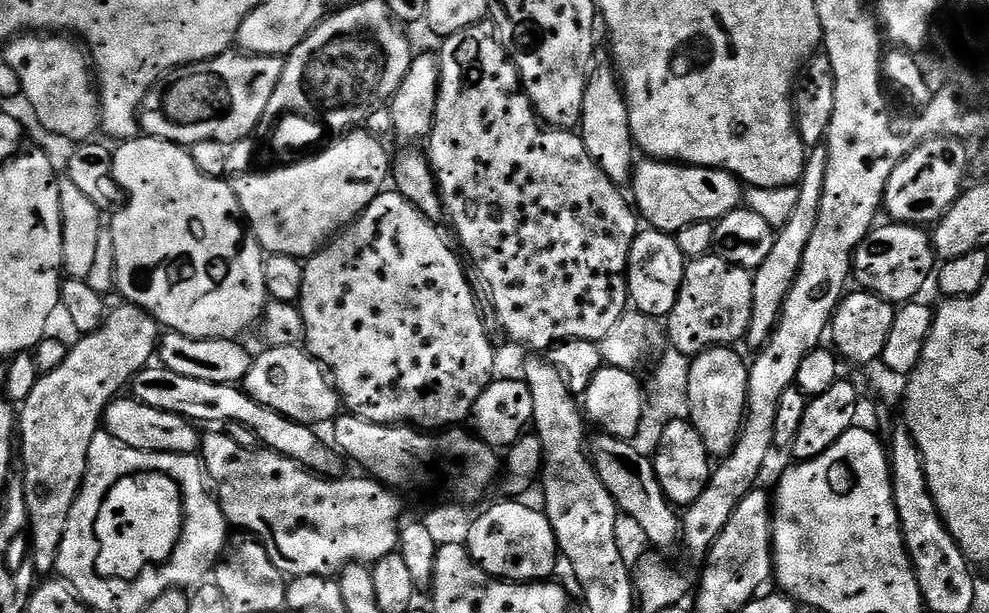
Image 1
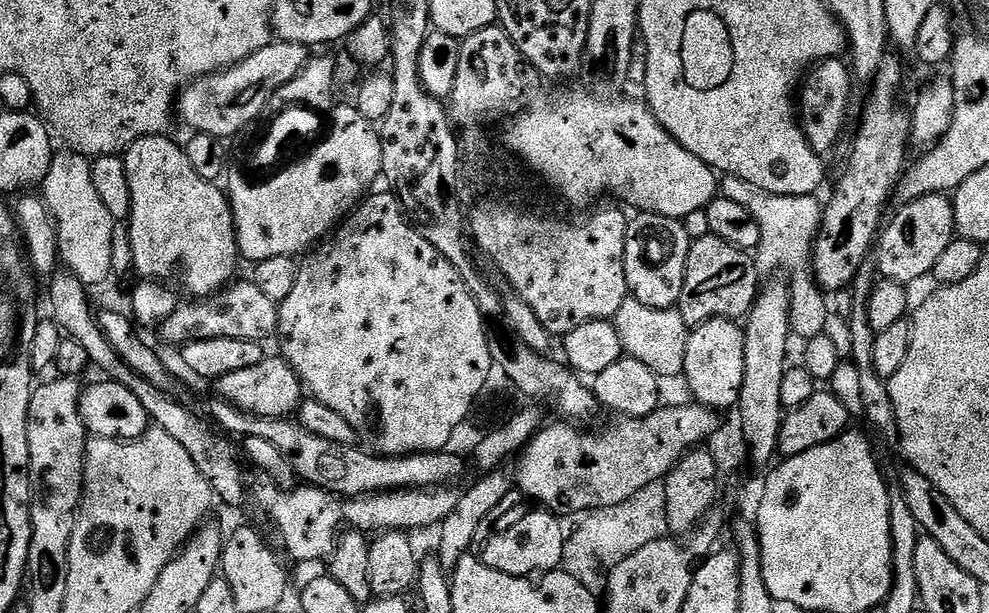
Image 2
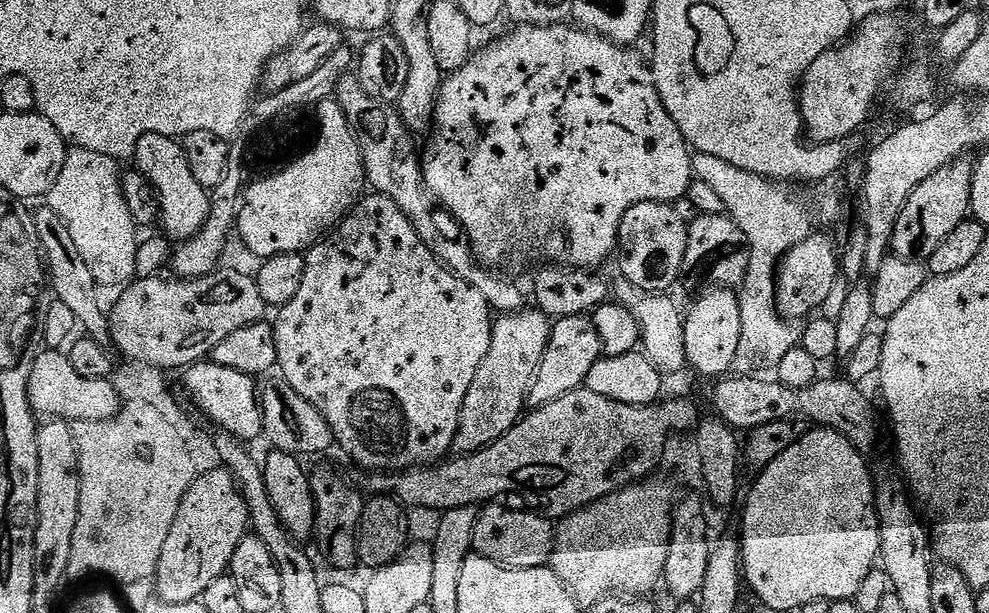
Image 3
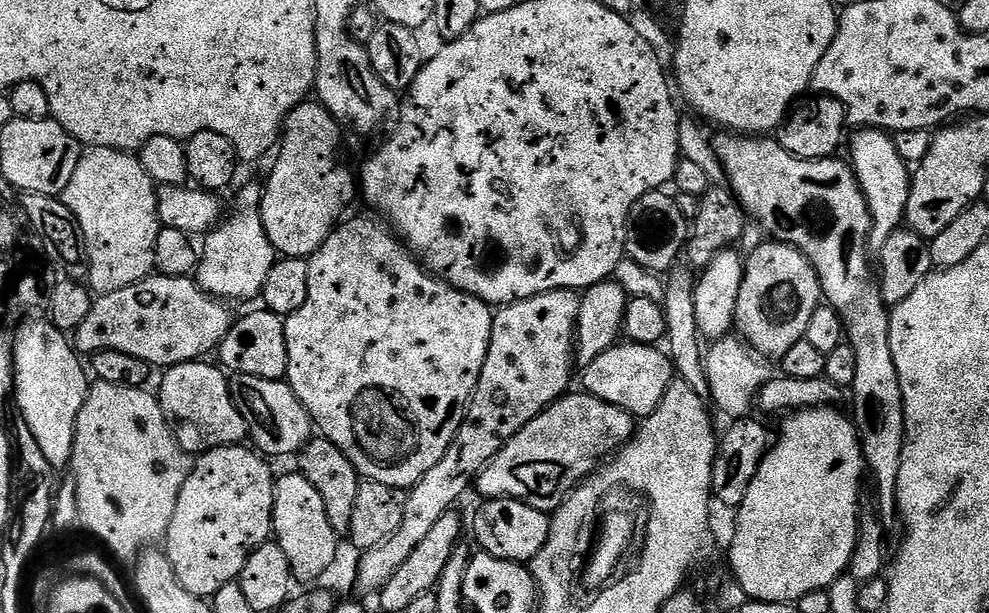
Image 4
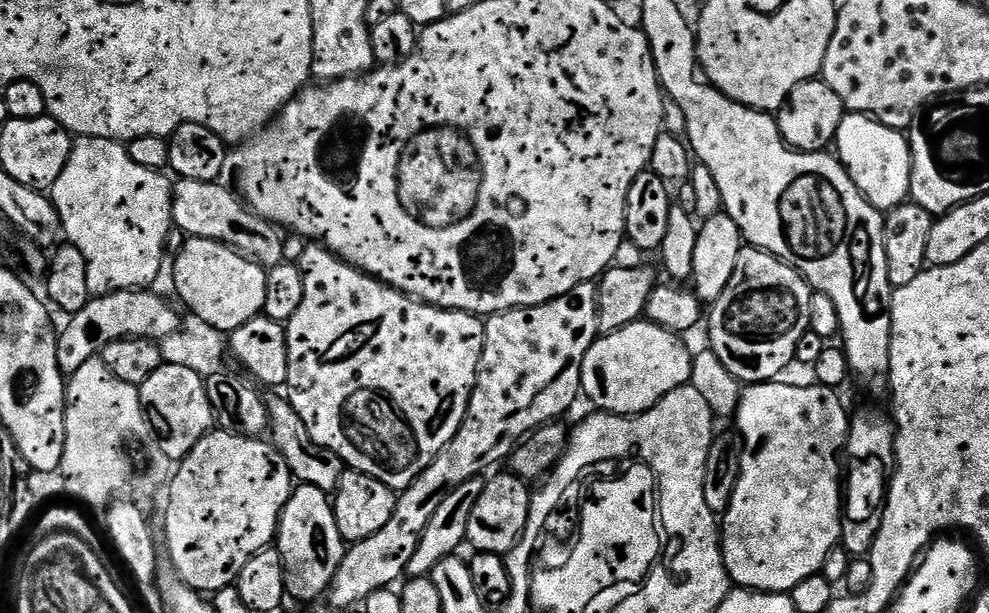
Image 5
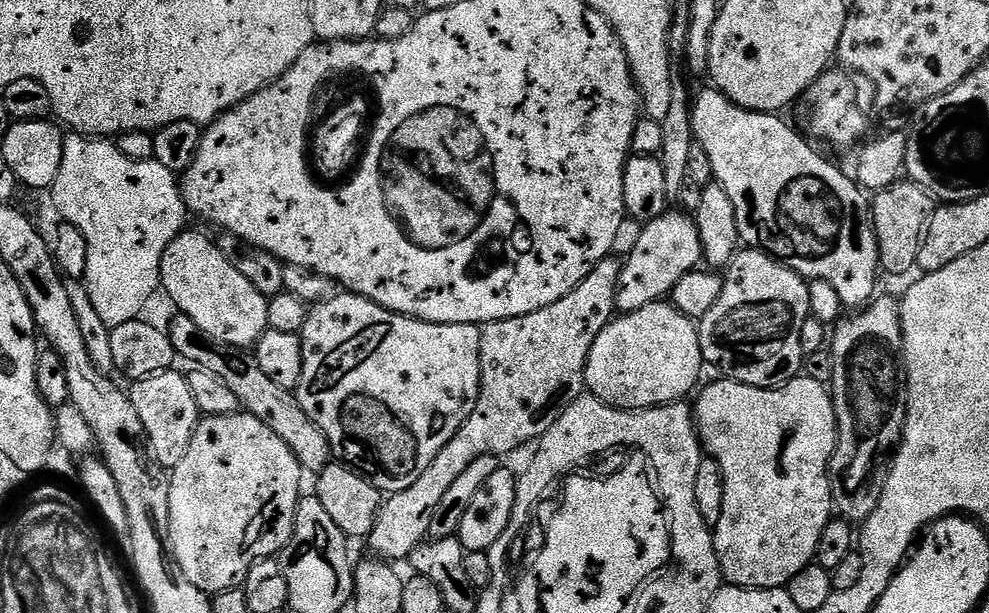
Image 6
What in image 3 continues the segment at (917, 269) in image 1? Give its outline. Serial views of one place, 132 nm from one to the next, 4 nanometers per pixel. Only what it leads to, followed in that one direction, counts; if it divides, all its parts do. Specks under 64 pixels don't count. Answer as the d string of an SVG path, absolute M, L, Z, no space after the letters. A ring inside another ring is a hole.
M961 158L947 164L938 174L926 178L914 194L906 202L902 214L898 218L898 226L894 226L891 251L903 260L919 260L927 262L946 242L946 234L954 234L954 230L964 220L969 219L972 211L972 169L973 161Z

